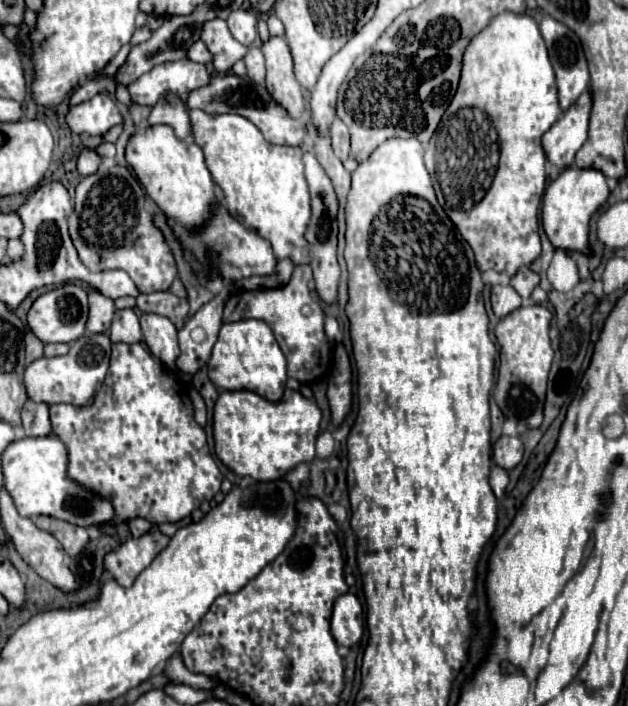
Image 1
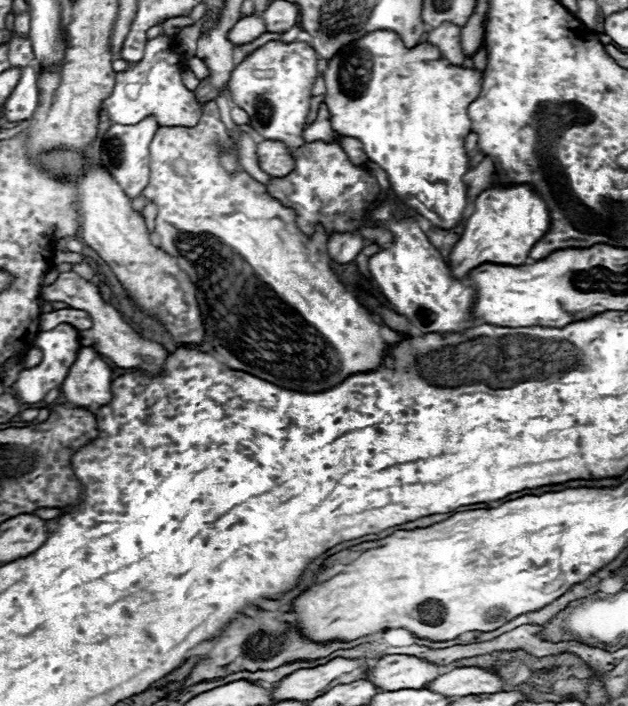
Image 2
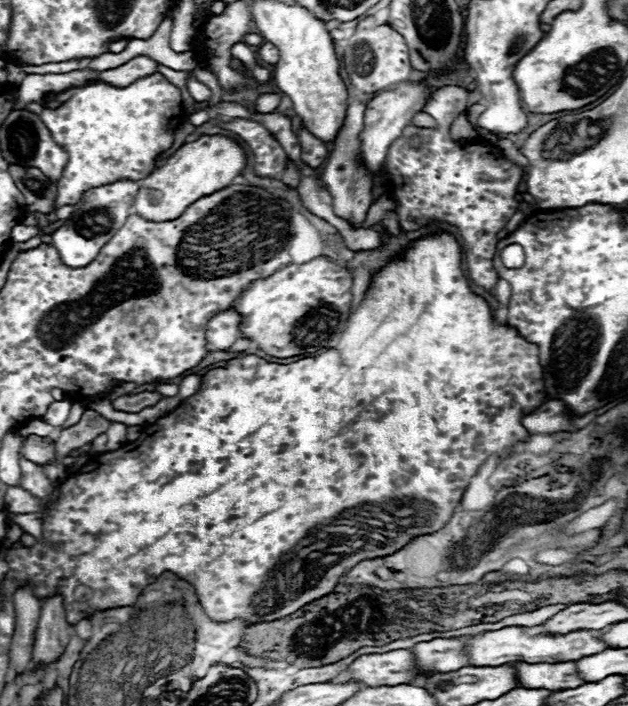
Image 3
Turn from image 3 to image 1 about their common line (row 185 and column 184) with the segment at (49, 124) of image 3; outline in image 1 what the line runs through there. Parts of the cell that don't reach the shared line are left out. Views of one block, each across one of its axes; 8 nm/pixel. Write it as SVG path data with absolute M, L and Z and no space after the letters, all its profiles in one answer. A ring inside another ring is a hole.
M188 58L154 66L148 74L142 74L130 84L130 96L136 104L154 106L162 96L174 94L180 100L188 98L192 90L208 86L210 72L204 64L194 64Z

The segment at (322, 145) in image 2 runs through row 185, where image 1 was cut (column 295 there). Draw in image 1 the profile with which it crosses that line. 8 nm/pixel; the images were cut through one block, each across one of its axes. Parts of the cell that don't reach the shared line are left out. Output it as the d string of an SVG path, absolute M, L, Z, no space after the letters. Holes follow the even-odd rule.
M298 264L292 272L292 278L282 288L270 288L270 290L242 290L230 296L230 300L224 306L224 322L236 322L244 318L260 318L272 326L272 332L276 336L276 342L284 350L286 362L288 362L288 376L300 380L302 384L310 384L324 376L330 370L332 362L332 348L330 340L324 332L324 310L318 300L312 298L310 290L312 270L308 264ZM304 304L312 306L312 316L302 316L300 308Z

